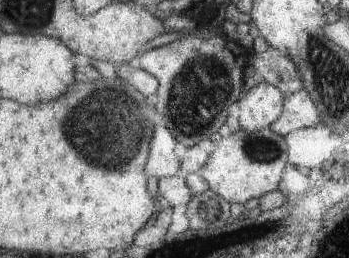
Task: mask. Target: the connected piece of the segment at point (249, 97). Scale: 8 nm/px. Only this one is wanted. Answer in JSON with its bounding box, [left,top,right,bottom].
[238,82,282,133]

